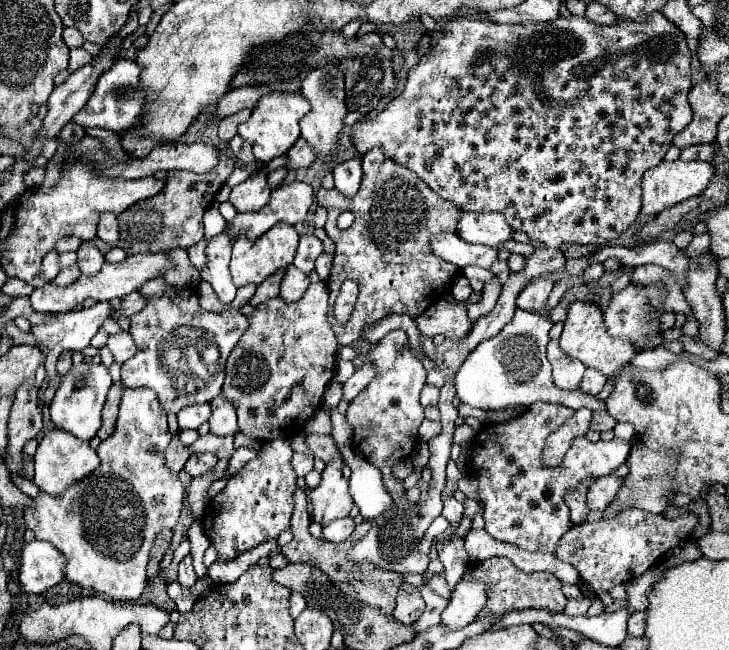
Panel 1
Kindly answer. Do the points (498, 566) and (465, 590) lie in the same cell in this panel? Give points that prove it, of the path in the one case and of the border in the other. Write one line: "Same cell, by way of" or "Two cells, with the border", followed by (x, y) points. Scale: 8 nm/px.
Two cells, with the border (462, 580), (473, 580), (475, 582), (482, 582), (485, 585), (488, 600), (485, 600), (485, 605), (481, 608), (481, 611), (478, 613), (477, 618)

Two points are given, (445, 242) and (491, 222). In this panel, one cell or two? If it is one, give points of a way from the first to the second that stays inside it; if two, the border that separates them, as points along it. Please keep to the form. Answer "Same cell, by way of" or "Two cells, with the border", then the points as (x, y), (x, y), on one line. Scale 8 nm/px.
Two cells, with the border (457, 234), (458, 237), (466, 241), (466, 243), (481, 243), (490, 247), (497, 247)

